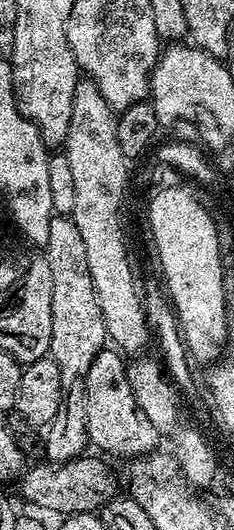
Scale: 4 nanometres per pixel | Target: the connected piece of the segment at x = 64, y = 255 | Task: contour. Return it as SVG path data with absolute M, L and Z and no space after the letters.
M53 215L50 222L50 238L43 245L43 259L50 266L50 275L54 286L52 317L54 330L50 338L51 358L58 362L58 370L62 374L62 406L58 406L58 414L54 414L54 422L48 425L43 433L44 455L49 461L63 462L74 460L85 455L89 447L88 431L86 430L86 374L90 374L90 362L105 351L108 331L102 318L102 306L98 306L98 294L94 290L94 282L90 278L90 266L86 263L86 245L82 243L82 234L71 216Z

